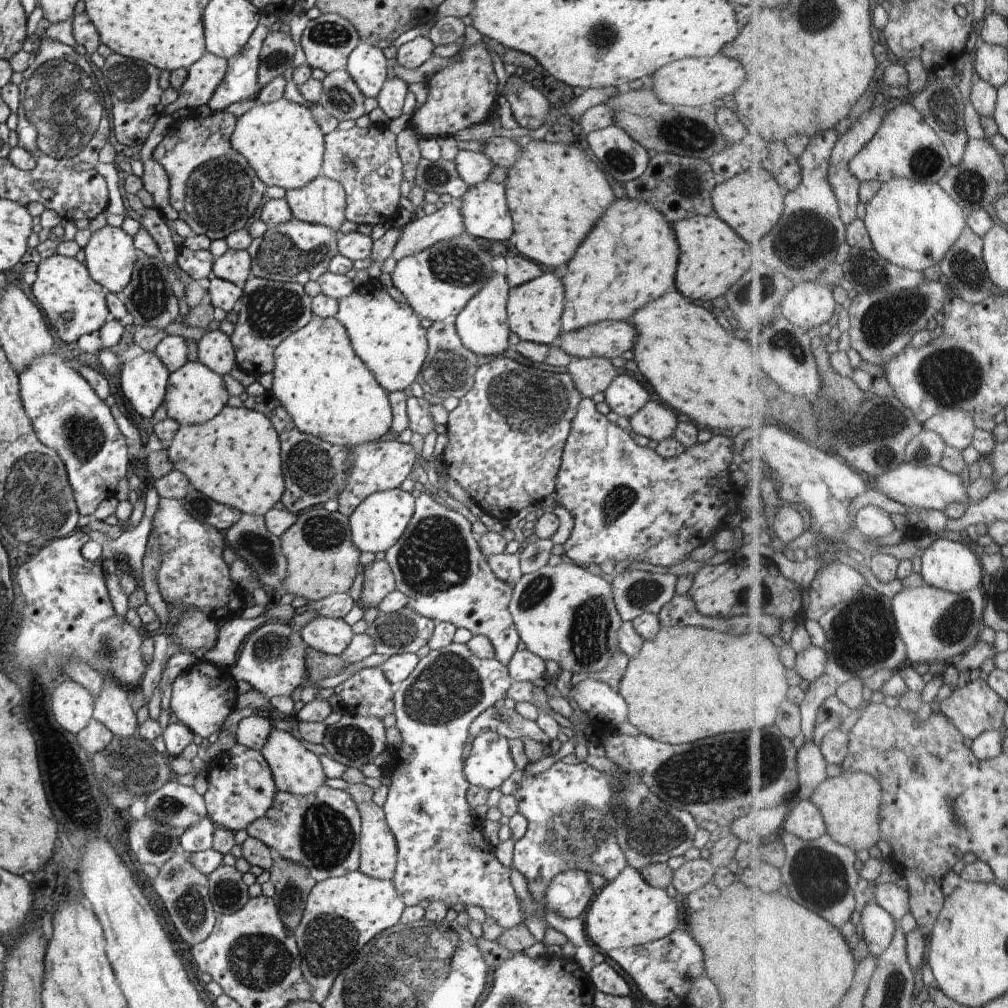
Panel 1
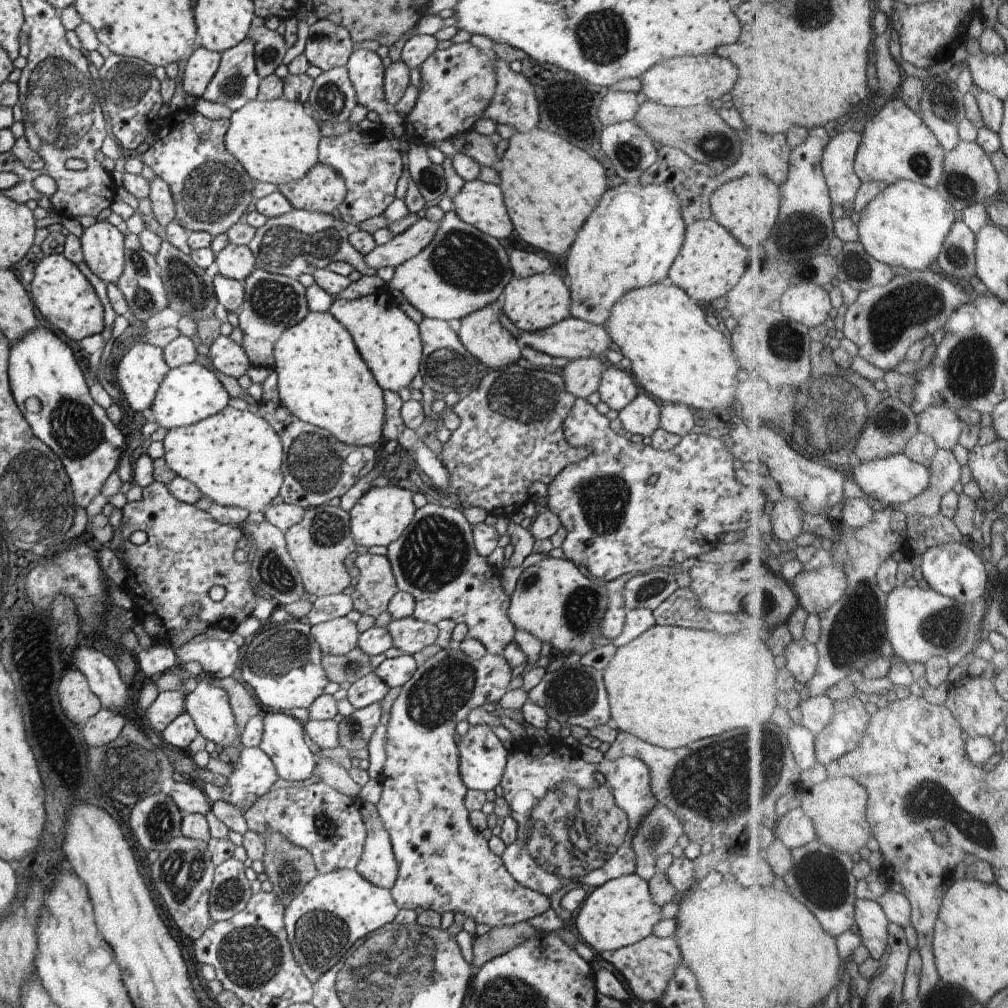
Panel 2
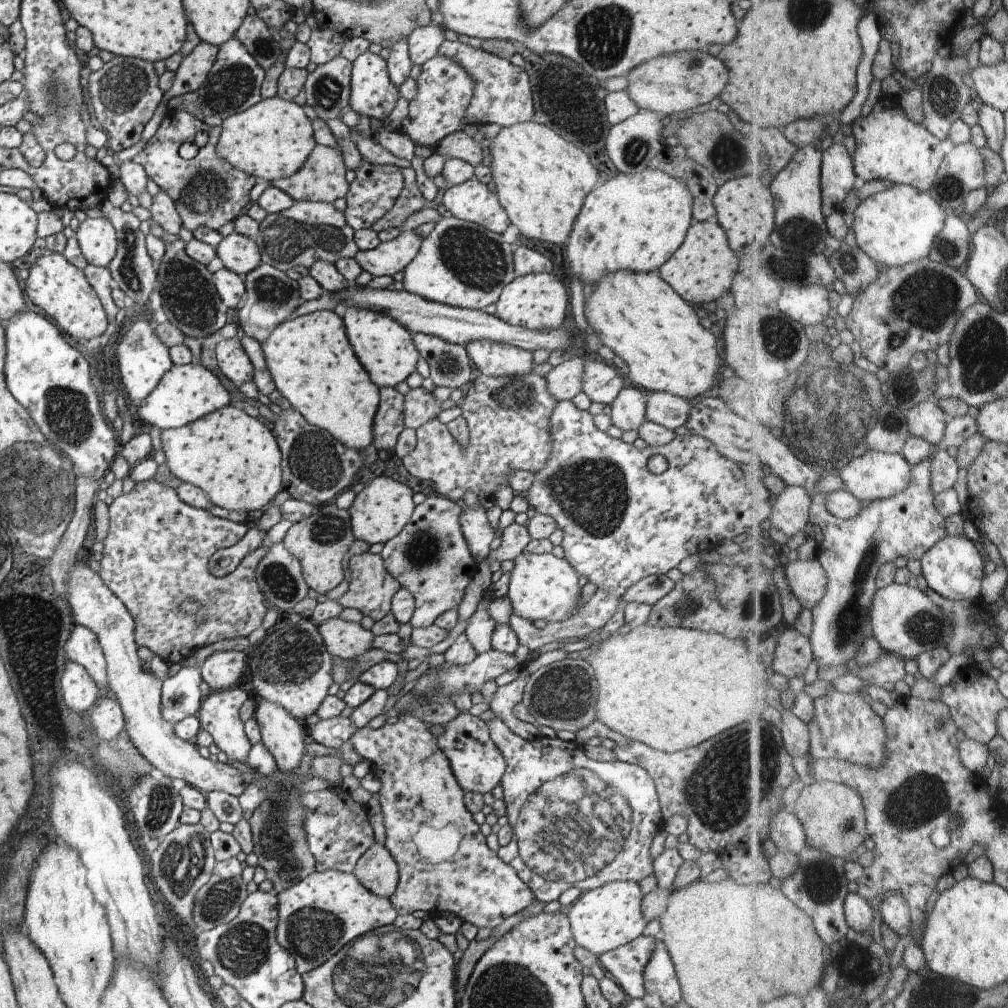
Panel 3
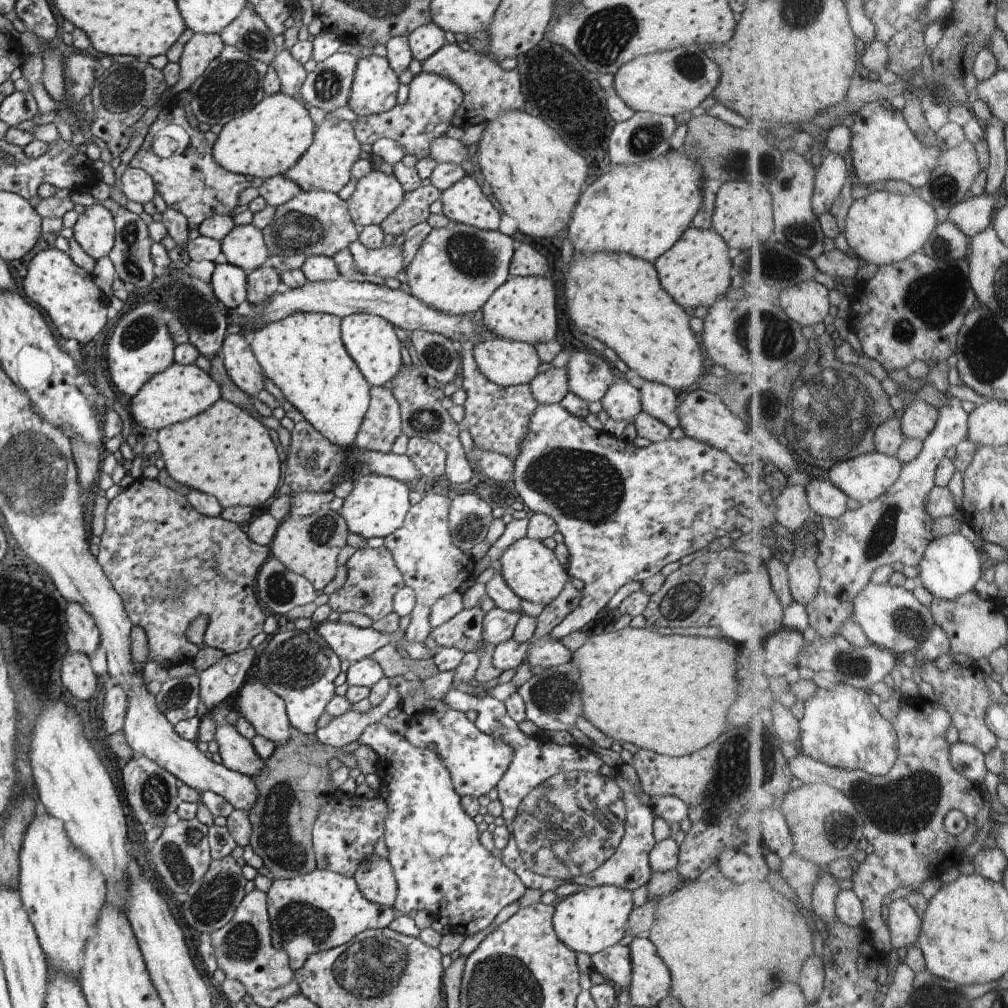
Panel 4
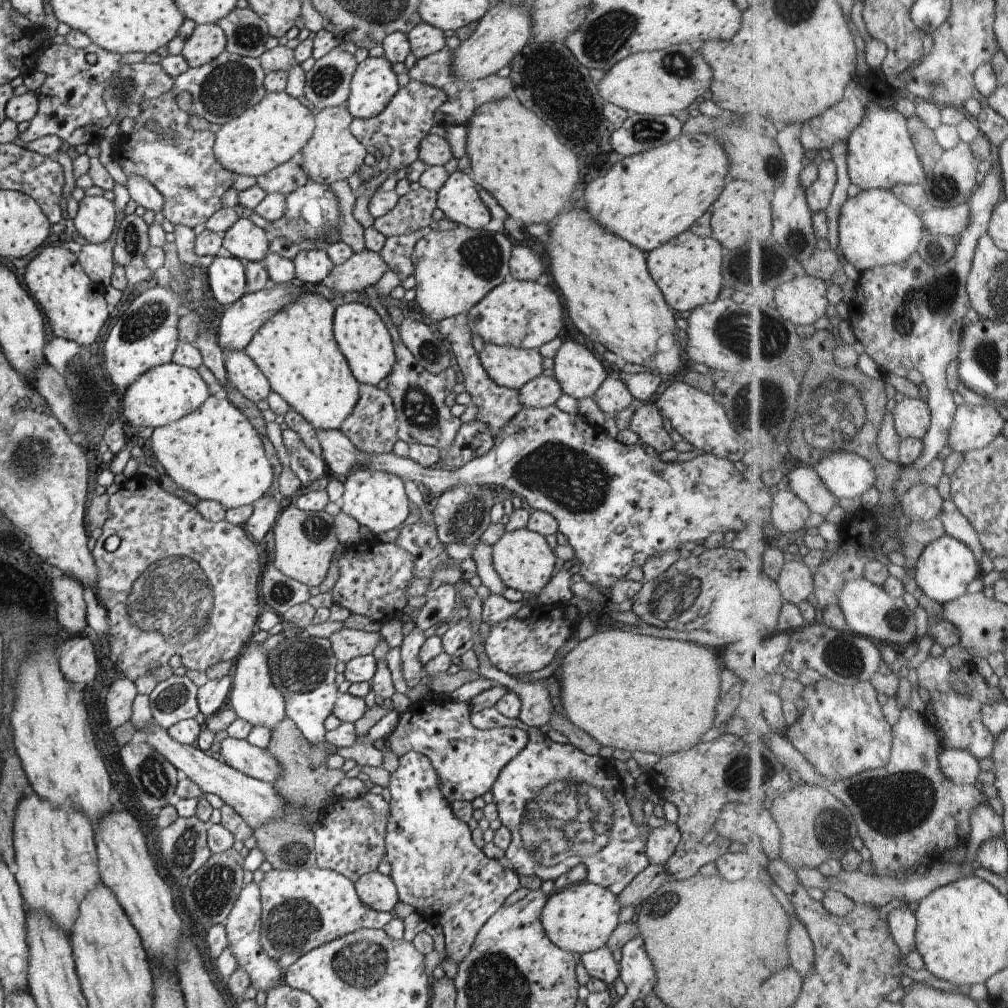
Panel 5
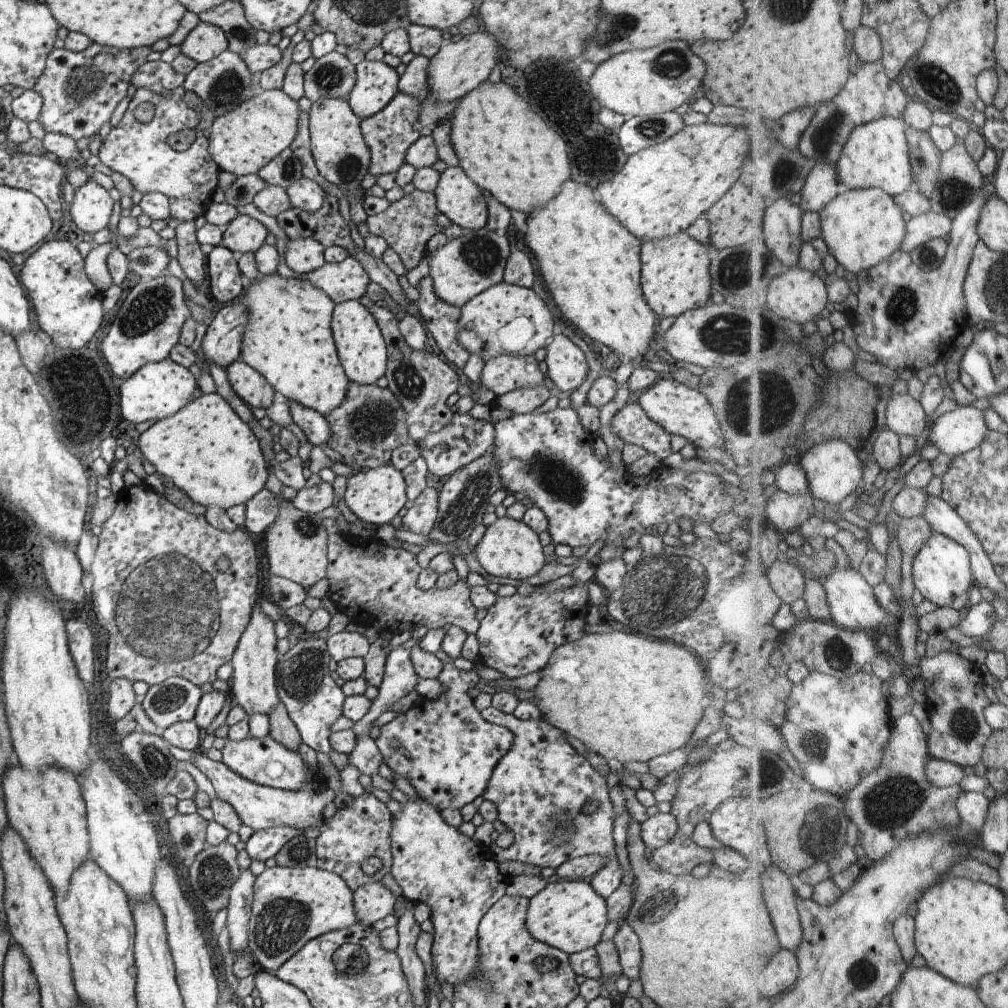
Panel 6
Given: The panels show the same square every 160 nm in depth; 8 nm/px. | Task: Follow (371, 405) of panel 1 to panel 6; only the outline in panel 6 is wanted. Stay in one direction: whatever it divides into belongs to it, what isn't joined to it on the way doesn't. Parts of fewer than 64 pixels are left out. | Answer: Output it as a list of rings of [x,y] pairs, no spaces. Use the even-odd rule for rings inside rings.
[[[278,272],[259,274],[242,292],[241,303],[247,310],[243,330],[243,344],[239,359],[257,370],[273,386],[276,394],[290,399],[326,416],[344,400],[350,382],[345,375],[331,331],[331,318],[335,302],[321,289],[307,280],[284,277]]]

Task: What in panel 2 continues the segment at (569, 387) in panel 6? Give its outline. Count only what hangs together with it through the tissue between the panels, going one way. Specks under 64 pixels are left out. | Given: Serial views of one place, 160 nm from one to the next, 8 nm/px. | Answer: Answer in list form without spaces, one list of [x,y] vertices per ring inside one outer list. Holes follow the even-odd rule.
[[[610,366],[602,372],[597,392],[601,402],[620,412],[638,396],[638,387],[632,375]]]

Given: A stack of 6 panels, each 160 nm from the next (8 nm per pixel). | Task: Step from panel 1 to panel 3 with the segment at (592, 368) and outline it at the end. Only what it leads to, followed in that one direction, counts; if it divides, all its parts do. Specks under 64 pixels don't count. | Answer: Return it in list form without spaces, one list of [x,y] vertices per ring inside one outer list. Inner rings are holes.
[[[572,357],[568,362],[564,362],[546,376],[548,382],[548,392],[553,398],[560,401],[571,401],[577,394],[583,391],[585,358]]]

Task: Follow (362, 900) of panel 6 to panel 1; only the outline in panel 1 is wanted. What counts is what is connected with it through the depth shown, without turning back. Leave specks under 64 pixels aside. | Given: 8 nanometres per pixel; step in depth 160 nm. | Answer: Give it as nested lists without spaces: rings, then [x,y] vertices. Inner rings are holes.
[[[371,801],[358,805],[358,811],[361,817],[359,870],[371,878],[392,881],[397,846],[384,810]]]

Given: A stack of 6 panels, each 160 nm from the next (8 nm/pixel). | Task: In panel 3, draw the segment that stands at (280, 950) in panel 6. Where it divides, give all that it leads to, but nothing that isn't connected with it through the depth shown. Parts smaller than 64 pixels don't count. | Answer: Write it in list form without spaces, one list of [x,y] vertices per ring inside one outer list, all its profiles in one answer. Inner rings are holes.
[[[336,869],[314,871],[302,882],[276,895],[278,924],[276,940],[295,958],[296,970],[303,975],[322,966],[349,942],[363,937],[369,930],[392,925],[396,912],[388,897],[376,896],[354,876]]]

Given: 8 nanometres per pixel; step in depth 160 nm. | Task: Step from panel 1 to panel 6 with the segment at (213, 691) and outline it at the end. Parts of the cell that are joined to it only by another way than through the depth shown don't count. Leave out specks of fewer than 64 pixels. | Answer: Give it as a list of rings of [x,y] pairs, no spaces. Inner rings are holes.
[[[270,735],[264,738],[249,736],[241,741],[228,739],[221,752],[222,762],[230,770],[233,770],[242,778],[259,785],[287,791],[299,791],[310,786],[316,792],[322,789],[321,785],[327,785],[319,763],[318,770],[311,769],[307,764],[307,760],[299,751],[281,745],[280,742],[273,739]]]

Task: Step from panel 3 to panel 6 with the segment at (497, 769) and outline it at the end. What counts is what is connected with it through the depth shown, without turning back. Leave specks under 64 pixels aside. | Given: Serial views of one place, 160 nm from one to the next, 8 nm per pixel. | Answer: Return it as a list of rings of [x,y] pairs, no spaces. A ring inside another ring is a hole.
[[[452,662],[443,663],[437,679],[442,689],[438,698],[422,699],[407,712],[400,713],[392,721],[383,725],[375,743],[381,752],[382,762],[398,776],[406,778],[422,799],[441,812],[447,808],[461,809],[483,795],[497,762],[502,760],[504,754],[511,748],[514,735],[506,727],[484,720],[481,712],[474,707],[473,698],[468,695],[468,690],[480,681],[475,672],[460,670]],[[392,740],[400,742],[404,747],[403,752],[408,752],[408,756],[402,754],[402,750],[399,750],[401,747],[392,748],[390,746]]]

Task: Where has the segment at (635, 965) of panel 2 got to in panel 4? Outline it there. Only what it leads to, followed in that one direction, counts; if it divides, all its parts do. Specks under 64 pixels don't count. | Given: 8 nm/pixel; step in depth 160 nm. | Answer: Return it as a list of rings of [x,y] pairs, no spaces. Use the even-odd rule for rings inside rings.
[[[616,944],[607,950],[591,956],[593,969],[600,973],[606,981],[629,990],[632,982],[632,960],[630,960],[630,946]]]

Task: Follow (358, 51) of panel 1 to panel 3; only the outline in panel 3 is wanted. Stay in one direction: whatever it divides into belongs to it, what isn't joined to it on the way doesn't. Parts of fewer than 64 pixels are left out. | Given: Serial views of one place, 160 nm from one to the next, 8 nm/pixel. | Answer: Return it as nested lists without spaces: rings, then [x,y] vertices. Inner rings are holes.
[[[366,51],[353,61],[351,70],[352,111],[381,123],[392,112],[401,97],[399,88],[390,80],[387,60]]]

